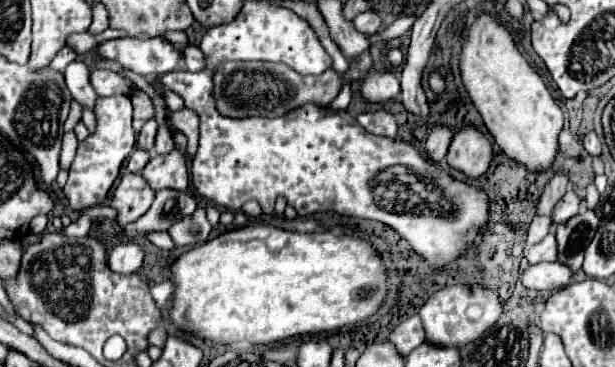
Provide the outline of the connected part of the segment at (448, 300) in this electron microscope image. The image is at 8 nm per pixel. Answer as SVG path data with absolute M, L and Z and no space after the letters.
M449 286L439 292L435 292L419 310L419 318L423 322L425 340L435 346L453 346L461 348L477 336L481 336L485 330L489 330L497 318L503 312L503 304L497 296L497 292L487 290L483 286Z

